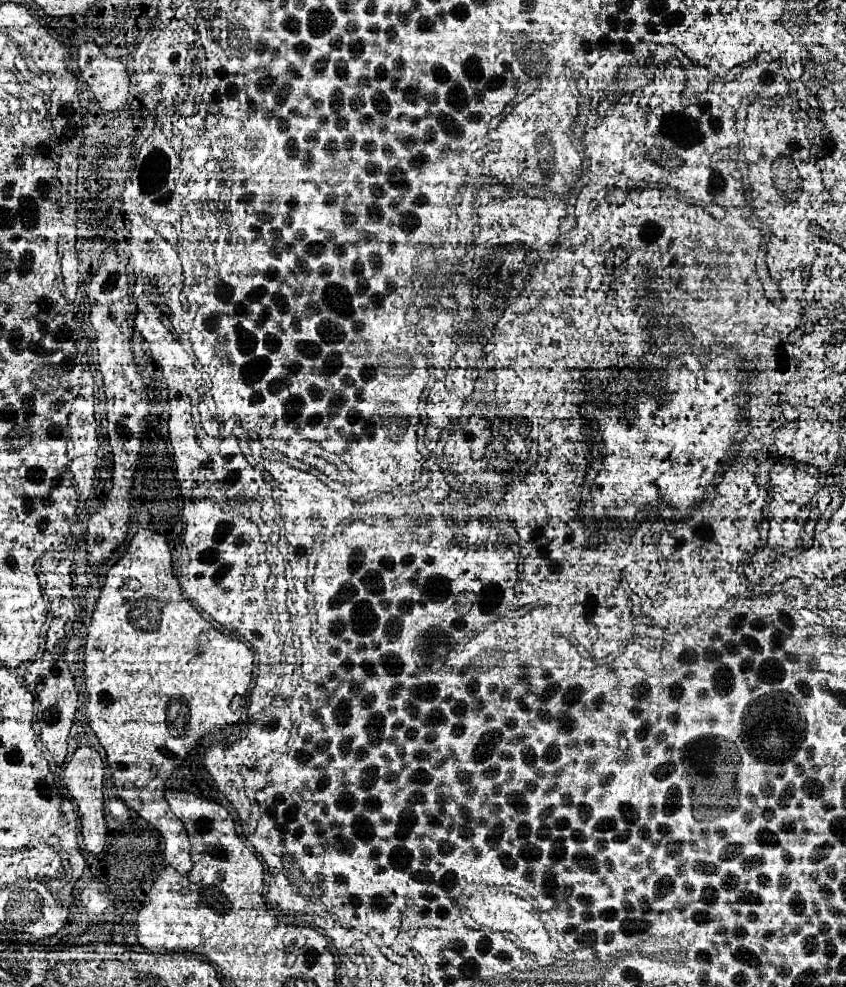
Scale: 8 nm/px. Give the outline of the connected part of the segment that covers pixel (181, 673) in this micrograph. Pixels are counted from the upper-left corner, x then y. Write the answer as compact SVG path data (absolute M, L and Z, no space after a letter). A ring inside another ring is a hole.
M141 528L133 540L127 546L127 552L123 554L123 558L109 570L107 578L105 578L105 586L101 590L97 608L93 612L93 620L89 626L89 636L87 636L87 644L85 644L85 686L87 686L87 722L91 726L91 730L97 734L101 746L107 752L107 762L109 768L113 770L113 782L117 788L119 798L125 802L127 808L135 810L141 818L149 820L165 838L165 864L175 868L179 874L187 876L193 868L193 860L189 856L189 838L185 834L185 828L181 824L181 820L175 818L175 814L171 812L167 800L165 800L165 790L167 790L167 780L171 778L173 770L177 766L181 766L181 762L187 758L187 754L197 746L199 738L203 734L215 732L215 730L225 730L227 726L233 726L241 720L241 710L245 706L245 696L249 692L249 684L251 684L251 676L253 676L253 652L247 648L247 644L235 636L223 634L219 630L215 630L211 626L211 622L207 622L195 608L193 604L185 598L179 582L173 576L173 568L171 568L171 550L167 546L167 540L163 536L155 536L151 530Z

